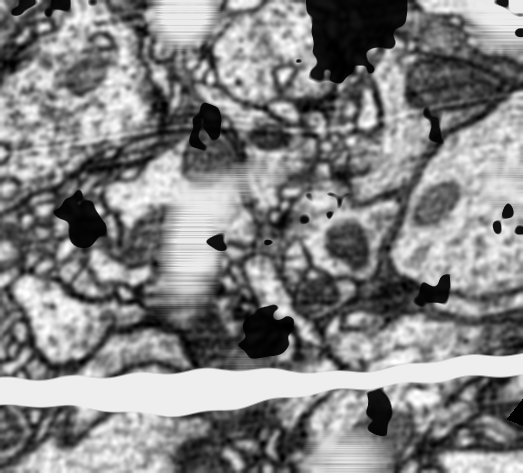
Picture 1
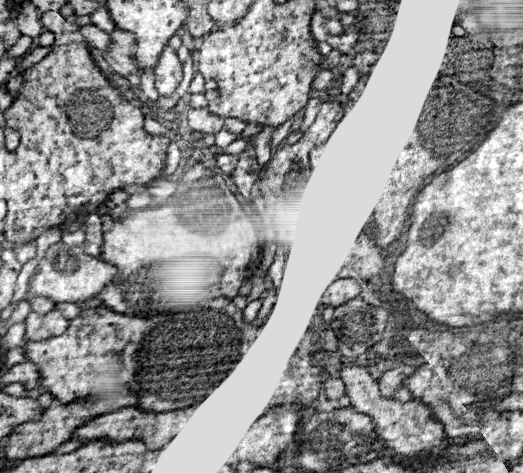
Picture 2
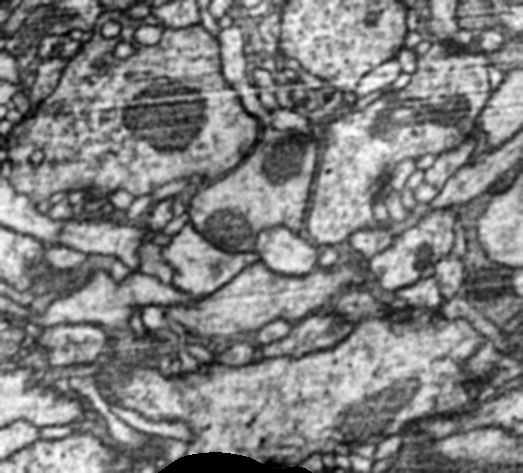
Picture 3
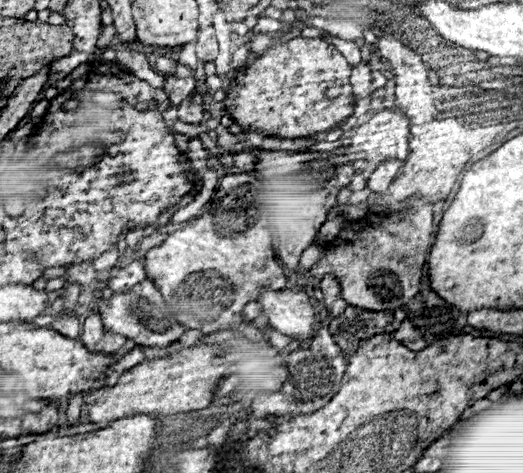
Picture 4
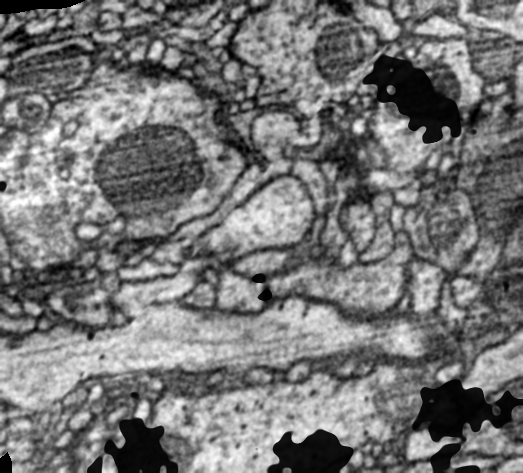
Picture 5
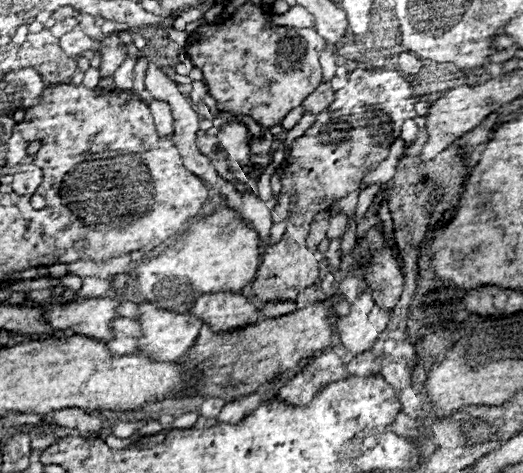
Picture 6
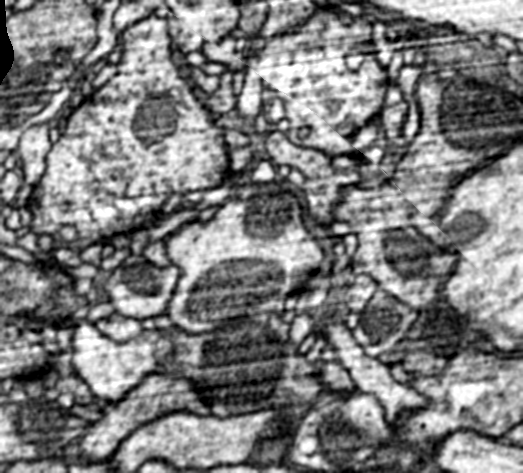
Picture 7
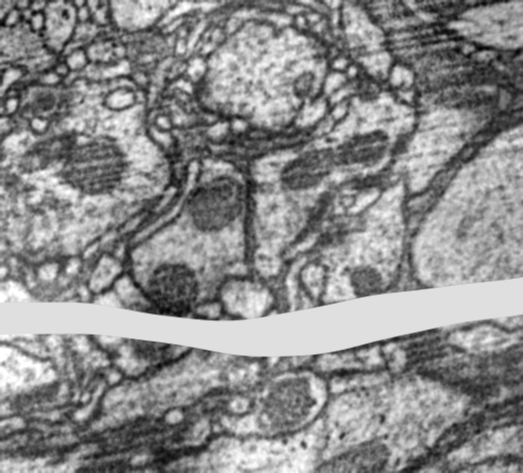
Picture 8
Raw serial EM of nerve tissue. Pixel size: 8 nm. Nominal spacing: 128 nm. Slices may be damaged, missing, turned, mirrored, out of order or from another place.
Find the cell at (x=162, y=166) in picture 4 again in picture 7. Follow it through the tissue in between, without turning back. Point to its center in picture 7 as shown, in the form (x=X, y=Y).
(x=115, y=182)

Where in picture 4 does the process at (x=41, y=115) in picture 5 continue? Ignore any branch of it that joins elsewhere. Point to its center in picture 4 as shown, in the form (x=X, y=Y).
(x=6, y=120)

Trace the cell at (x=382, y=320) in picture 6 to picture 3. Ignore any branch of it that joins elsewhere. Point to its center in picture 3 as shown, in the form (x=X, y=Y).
(x=425, y=295)

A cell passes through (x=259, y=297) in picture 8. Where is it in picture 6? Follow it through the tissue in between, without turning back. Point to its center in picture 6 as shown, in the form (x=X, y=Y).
(x=220, y=310)

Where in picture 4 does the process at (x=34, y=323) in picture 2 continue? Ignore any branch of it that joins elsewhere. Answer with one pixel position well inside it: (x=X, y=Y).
(x=93, y=338)

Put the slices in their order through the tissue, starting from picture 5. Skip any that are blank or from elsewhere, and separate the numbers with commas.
5, 6, 3, 8, 4, 1, 7, 2

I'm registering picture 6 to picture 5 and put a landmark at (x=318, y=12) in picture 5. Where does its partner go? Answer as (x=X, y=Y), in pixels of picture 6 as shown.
(x=273, y=14)

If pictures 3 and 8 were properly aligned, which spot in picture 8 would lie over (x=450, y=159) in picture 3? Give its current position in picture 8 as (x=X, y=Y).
(x=386, y=193)

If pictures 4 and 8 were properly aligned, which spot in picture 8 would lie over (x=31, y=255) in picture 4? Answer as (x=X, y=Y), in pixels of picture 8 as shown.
(x=2, y=249)

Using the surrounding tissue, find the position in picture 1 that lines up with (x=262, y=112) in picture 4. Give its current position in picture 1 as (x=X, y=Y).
(x=243, y=62)

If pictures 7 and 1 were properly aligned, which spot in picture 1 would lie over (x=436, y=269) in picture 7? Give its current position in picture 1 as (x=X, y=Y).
(x=368, y=240)

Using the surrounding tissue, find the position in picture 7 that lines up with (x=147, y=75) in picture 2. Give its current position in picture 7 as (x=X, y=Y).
(x=231, y=113)

